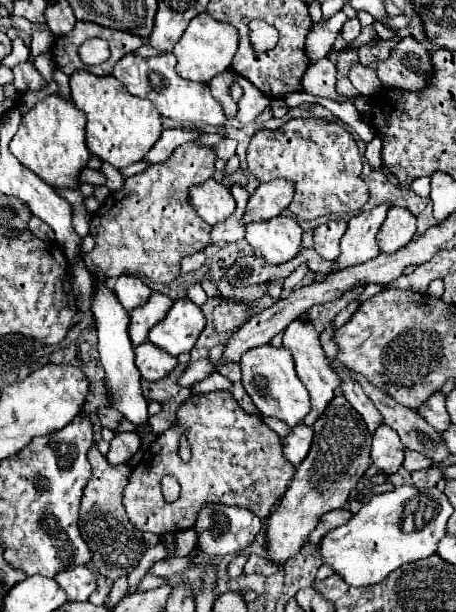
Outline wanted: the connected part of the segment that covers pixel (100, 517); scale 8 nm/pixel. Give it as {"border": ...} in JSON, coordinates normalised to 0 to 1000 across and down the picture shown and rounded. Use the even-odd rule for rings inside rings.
{"border":[[[211,725],[197,732],[193,752],[202,758],[202,781],[184,797],[184,814],[175,830],[175,869],[193,895],[202,899],[197,925],[206,928],[206,935],[215,935],[224,944],[241,944],[254,951],[263,941],[281,941],[307,918],[307,908],[316,908],[320,902],[311,869],[289,859],[268,824],[272,810],[268,804],[281,791],[281,778],[289,768],[276,758],[241,761],[232,748],[215,739]]]}

